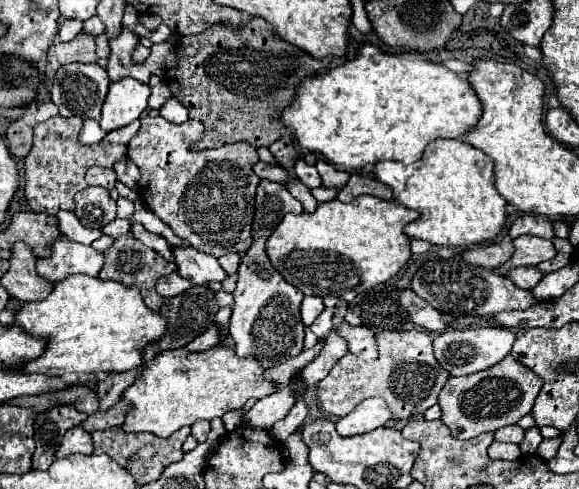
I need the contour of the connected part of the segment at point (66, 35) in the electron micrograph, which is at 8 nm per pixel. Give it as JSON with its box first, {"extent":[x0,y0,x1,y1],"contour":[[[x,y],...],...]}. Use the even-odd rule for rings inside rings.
{"extent":[58,20,82,42],"contour":[[[66,20],[64,22],[64,26],[60,28],[60,34],[58,34],[58,38],[62,40],[62,42],[70,42],[70,40],[74,40],[80,32],[82,32],[82,20]]]}

